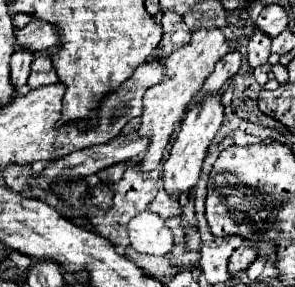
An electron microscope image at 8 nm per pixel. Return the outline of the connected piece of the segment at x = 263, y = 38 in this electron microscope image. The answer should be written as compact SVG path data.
M254 29L248 43L248 63L252 67L264 65L268 61L268 55L270 55L270 37L260 29Z

